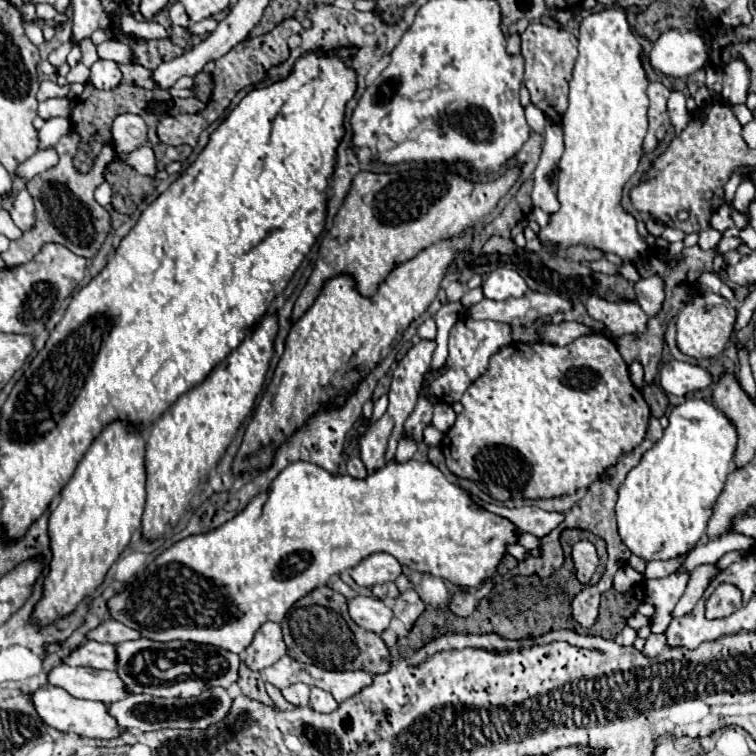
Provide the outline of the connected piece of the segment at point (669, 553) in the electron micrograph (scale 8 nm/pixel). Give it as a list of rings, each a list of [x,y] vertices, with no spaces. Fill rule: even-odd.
[[[695,398],[679,404],[669,416],[669,428],[665,430],[663,438],[643,454],[641,462],[627,474],[623,486],[619,488],[615,512],[623,544],[645,562],[671,560],[689,554],[705,534],[715,500],[721,494],[729,472],[733,470],[735,446],[735,426],[717,410],[715,404],[707,404],[705,400]]]

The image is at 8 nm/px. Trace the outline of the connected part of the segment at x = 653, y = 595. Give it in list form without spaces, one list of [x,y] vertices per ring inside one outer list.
[[[681,572],[681,574],[671,574],[669,578],[645,582],[647,602],[655,608],[655,614],[651,616],[651,622],[649,622],[651,634],[663,634],[667,630],[673,618],[671,612],[679,602],[679,598],[683,596],[687,580],[689,580],[689,574]]]

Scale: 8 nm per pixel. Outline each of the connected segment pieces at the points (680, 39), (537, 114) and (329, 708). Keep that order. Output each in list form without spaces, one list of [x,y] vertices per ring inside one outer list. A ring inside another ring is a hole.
[[[663,32],[649,52],[649,64],[671,78],[683,78],[699,72],[707,64],[707,44],[699,32]]]
[[[529,104],[529,106],[525,108],[525,118],[527,118],[527,124],[531,126],[531,130],[533,130],[535,134],[543,134],[547,120],[545,120],[545,114],[543,114],[539,108],[535,108],[533,104]]]
[[[313,686],[311,688],[311,708],[317,710],[317,712],[329,714],[329,712],[335,712],[335,708],[339,708],[339,704],[337,704],[337,700],[329,692]]]

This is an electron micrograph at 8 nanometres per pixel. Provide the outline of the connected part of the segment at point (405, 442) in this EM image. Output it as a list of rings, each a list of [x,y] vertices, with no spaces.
[[[403,438],[397,446],[397,454],[395,454],[395,460],[397,462],[407,462],[415,456],[417,452],[417,442],[413,438]]]

